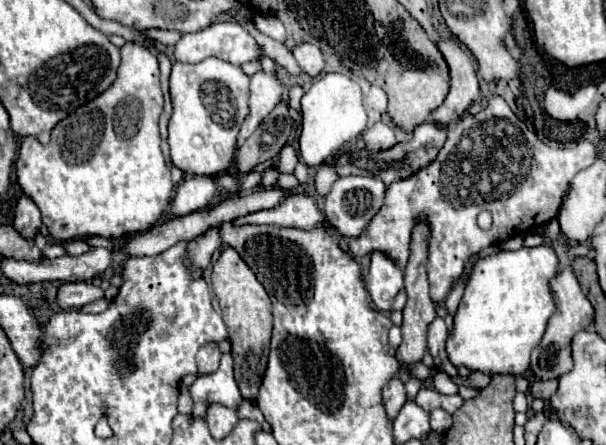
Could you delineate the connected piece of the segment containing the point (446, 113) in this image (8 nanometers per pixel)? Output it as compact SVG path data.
M450 40L438 44L442 56L450 68L450 92L442 106L432 112L432 120L440 126L454 126L456 120L476 102L480 96L480 86L474 70L474 62L468 48Z

